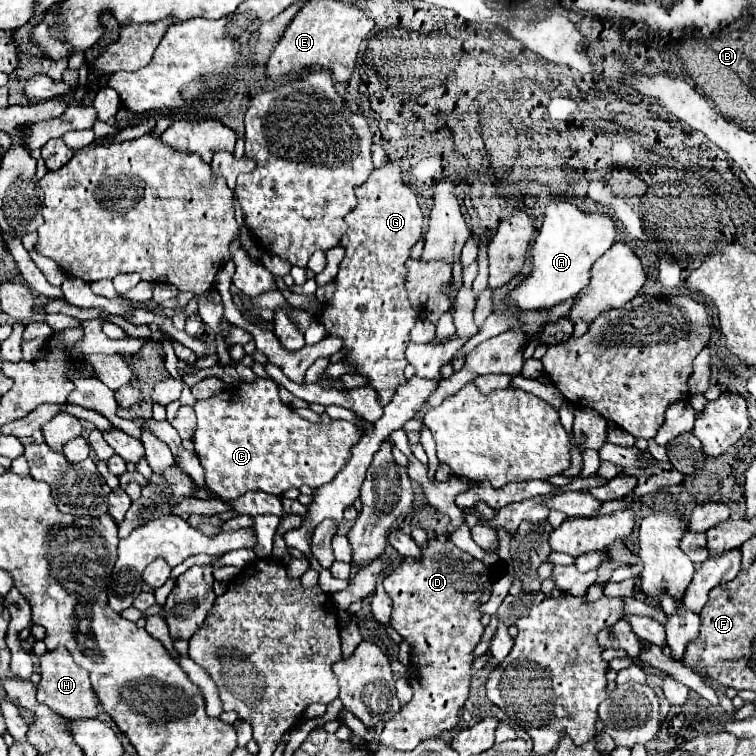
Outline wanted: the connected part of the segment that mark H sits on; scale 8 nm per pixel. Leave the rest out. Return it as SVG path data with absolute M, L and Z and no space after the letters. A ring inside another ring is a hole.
M64 647L48 651L46 655L40 657L40 675L42 675L42 679L38 683L38 701L40 703L46 703L50 709L58 711L68 721L98 719L98 697L92 691L88 673L74 663L72 655Z

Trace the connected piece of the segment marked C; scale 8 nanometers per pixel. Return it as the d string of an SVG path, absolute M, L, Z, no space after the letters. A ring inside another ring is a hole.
M256 379L252 383L240 383L238 387L234 389L224 389L222 393L210 397L210 399L204 399L204 401L196 401L194 405L194 411L198 415L198 427L196 427L196 433L192 437L194 441L194 447L196 447L196 455L200 459L200 465L204 467L204 473L206 473L206 483L210 487L210 491L214 491L218 497L222 497L224 501L234 501L238 499L240 495L244 495L246 491L266 491L266 493L272 493L272 495L282 495L284 491L288 491L290 487L302 487L302 485L310 485L312 489L318 489L322 487L324 483L330 483L330 477L334 477L344 465L346 461L350 459L352 455L352 447L358 443L360 435L358 435L358 427L350 421L332 421L332 423L322 423L322 425L316 425L316 423L310 423L302 417L296 415L294 409L290 409L288 405L284 405L278 397L278 385L276 381L272 379Z

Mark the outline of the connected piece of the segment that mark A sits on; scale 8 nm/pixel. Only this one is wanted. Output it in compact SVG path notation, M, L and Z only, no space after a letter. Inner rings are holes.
M552 201L546 207L540 233L530 249L534 271L514 291L510 291L508 299L512 307L518 311L538 311L544 307L550 309L556 303L578 295L580 289L590 283L590 267L614 245L616 235L616 223L610 215L584 211L574 201ZM568 229L572 229L572 233Z

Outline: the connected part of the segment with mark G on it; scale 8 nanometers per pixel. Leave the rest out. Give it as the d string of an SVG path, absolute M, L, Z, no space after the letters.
M388 161L380 169L374 169L366 183L356 187L356 197L358 205L344 217L348 229L340 245L344 245L346 255L336 277L336 293L330 301L326 301L324 311L320 313L320 321L326 327L328 335L344 339L344 347L350 351L346 355L346 361L356 365L354 373L370 377L370 385L378 391L382 405L386 405L394 397L398 385L406 383L404 367L408 365L408 361L404 357L404 351L410 341L410 329L420 319L420 311L412 307L406 291L406 261L410 259L412 247L422 237L424 215L420 211L416 193L404 183L404 171L398 161Z

